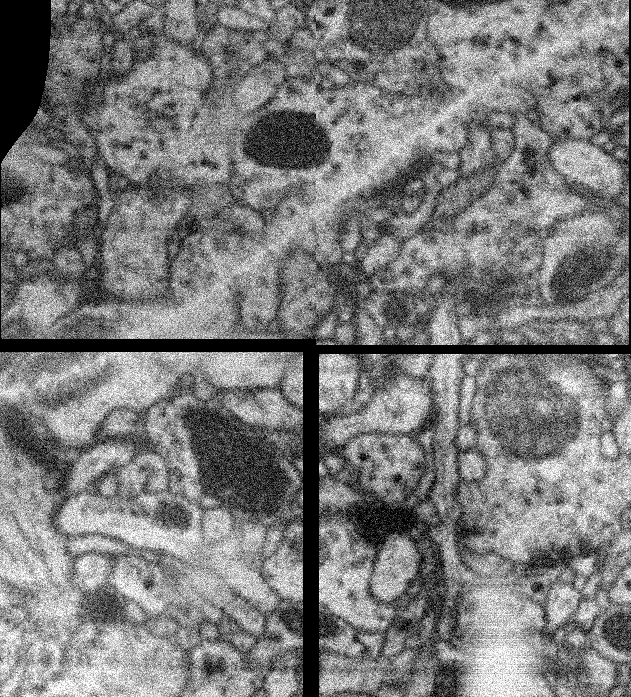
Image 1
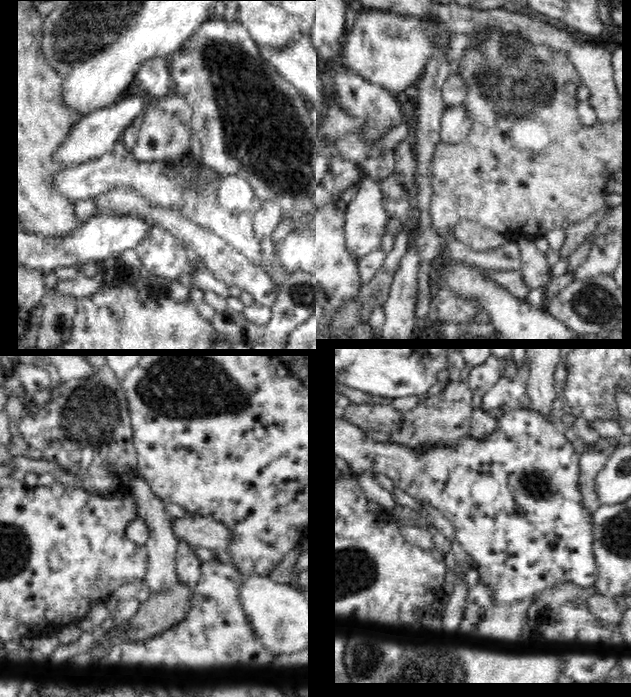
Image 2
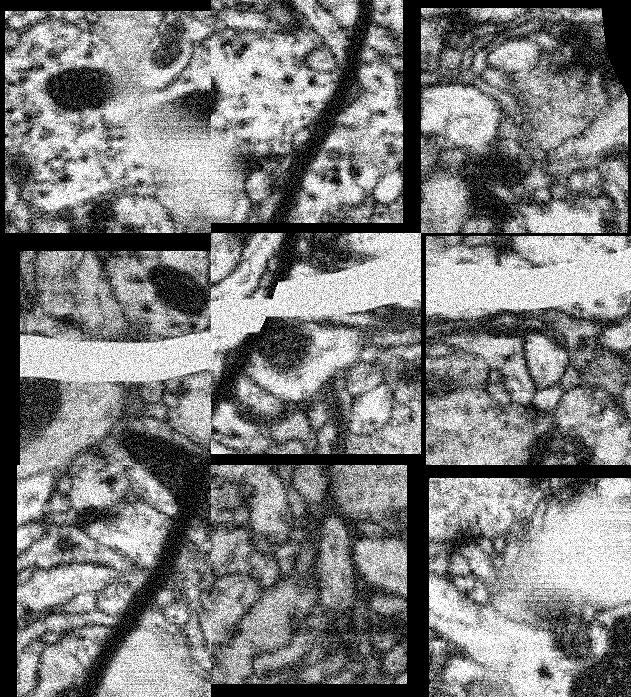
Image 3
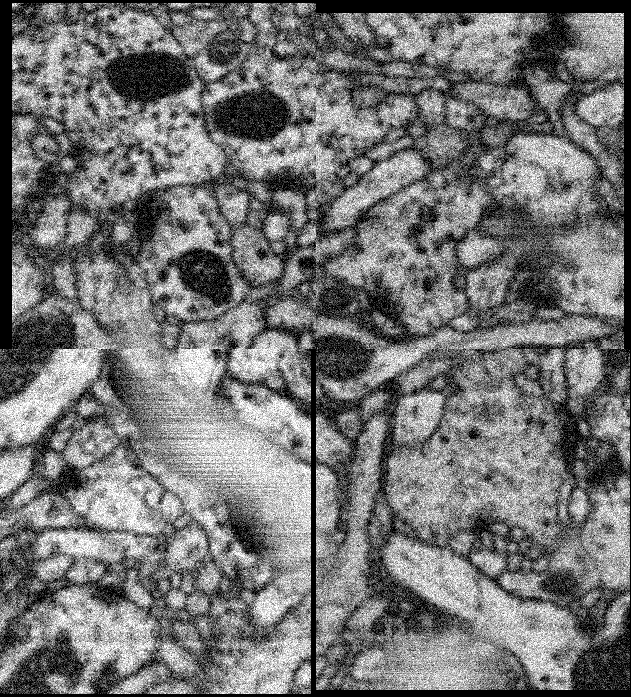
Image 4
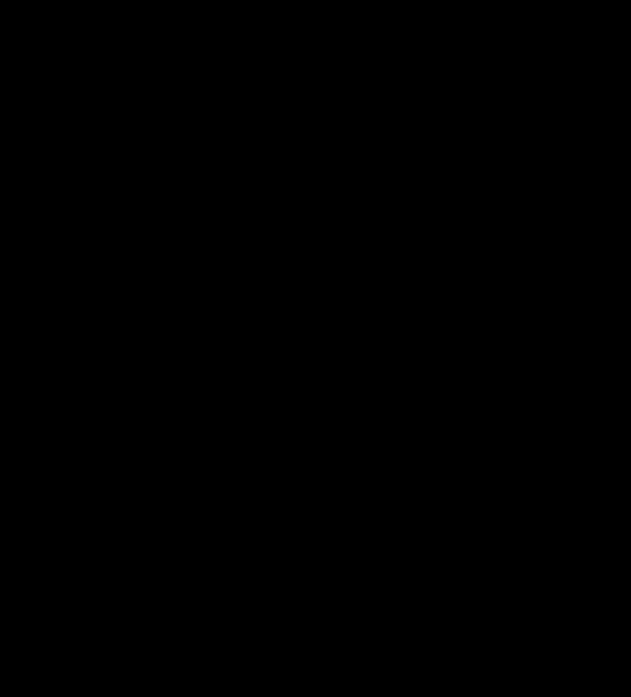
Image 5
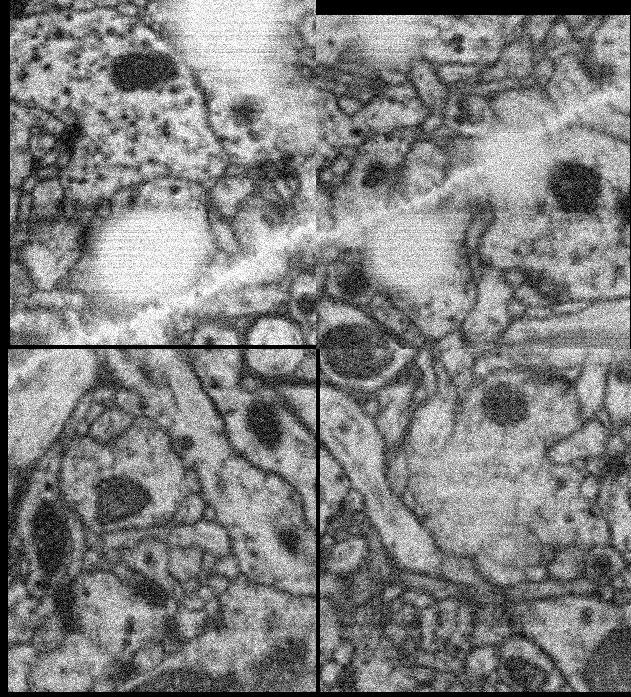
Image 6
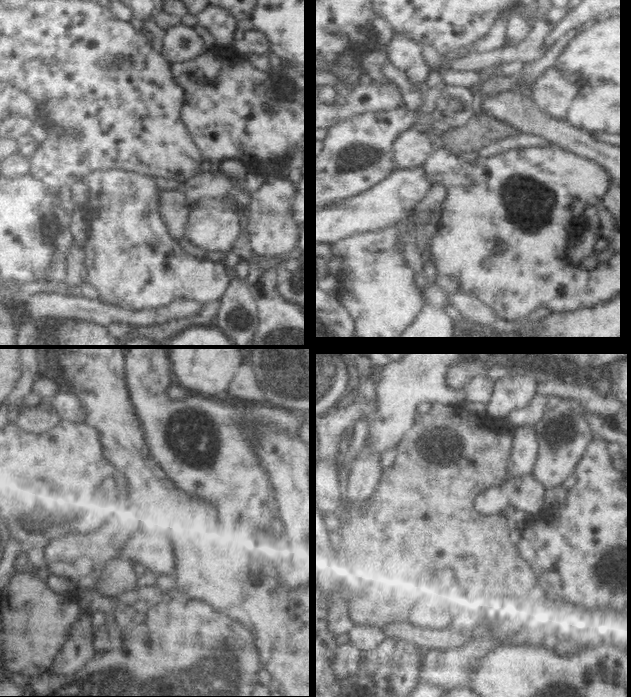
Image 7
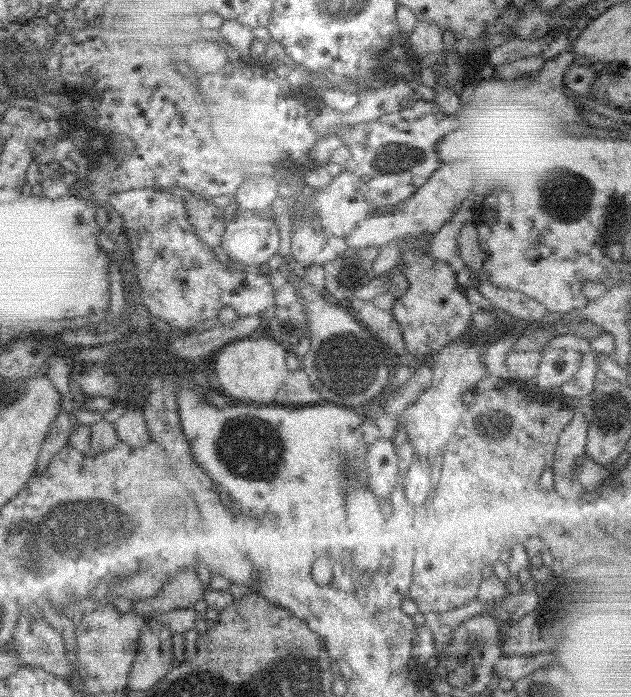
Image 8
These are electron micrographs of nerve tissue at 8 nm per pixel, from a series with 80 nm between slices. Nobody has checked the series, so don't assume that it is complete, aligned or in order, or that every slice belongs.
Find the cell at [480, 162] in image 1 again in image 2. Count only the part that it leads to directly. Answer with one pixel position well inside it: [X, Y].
[162, 546]

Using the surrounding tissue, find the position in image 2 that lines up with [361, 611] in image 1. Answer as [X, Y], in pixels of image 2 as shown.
[335, 278]

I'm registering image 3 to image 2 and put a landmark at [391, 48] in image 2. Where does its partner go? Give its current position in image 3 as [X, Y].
[288, 363]

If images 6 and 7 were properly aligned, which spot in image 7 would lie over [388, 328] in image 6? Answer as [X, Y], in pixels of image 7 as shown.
[330, 325]

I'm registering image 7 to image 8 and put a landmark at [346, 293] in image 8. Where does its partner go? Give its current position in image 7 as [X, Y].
[299, 290]

